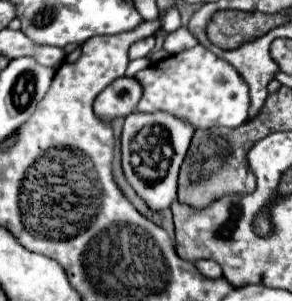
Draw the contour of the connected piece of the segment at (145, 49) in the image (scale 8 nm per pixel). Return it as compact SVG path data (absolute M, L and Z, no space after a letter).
M147 37L141 41L135 41L129 47L129 59L139 59L139 57L147 57L151 53L151 49L155 47L155 37Z

